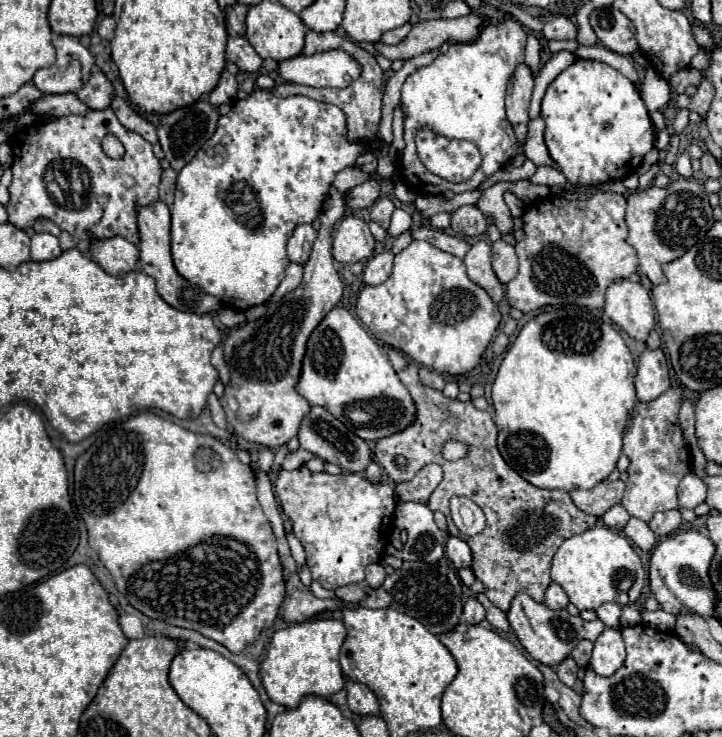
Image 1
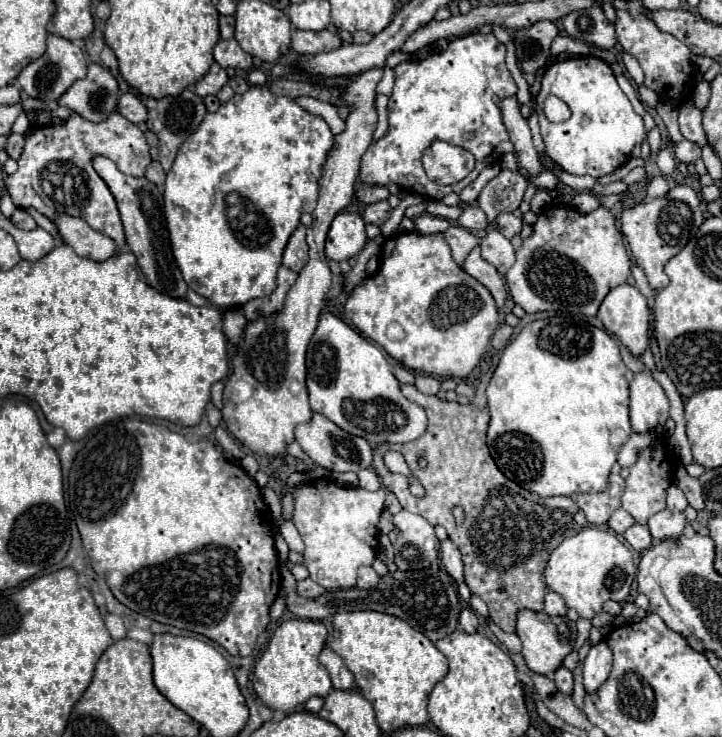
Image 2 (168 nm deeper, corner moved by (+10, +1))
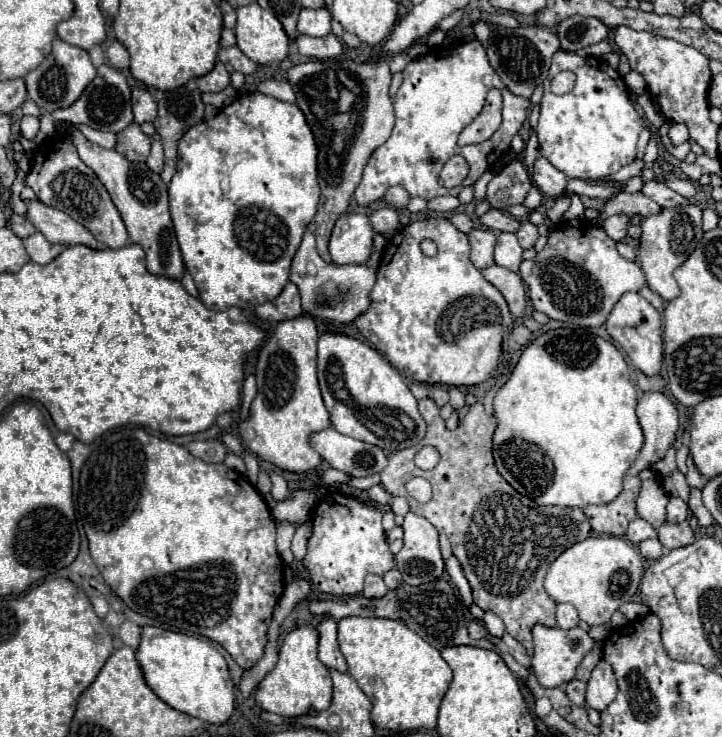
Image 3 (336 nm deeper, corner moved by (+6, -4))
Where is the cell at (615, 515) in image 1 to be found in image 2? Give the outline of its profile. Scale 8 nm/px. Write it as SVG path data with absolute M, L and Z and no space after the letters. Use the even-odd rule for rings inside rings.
M616 509L616 511L612 513L612 517L608 519L606 525L608 525L612 531L616 531L616 533L624 533L626 527L634 525L634 519L632 519L624 509Z

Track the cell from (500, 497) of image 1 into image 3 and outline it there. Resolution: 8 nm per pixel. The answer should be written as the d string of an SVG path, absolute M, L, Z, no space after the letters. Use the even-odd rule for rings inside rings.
M430 398L420 400L418 408L428 424L428 432L418 446L400 450L388 458L388 466L380 472L382 486L392 496L408 498L414 514L424 516L438 532L448 536L452 552L470 582L474 602L482 610L498 614L506 624L506 632L532 656L532 626L556 626L556 602L544 590L544 576L550 564L564 550L586 540L592 528L580 508L540 506L514 492L494 466L492 434L496 418L488 416L480 402L470 406L456 430L444 426L438 406ZM426 444L432 444L440 452L440 462L432 470L420 470L414 464L414 454ZM414 476L430 480L434 492L430 502L422 504L406 494L404 484Z

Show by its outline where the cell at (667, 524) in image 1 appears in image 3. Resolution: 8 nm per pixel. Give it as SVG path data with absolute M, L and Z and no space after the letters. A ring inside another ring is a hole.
M684 520L682 524L664 522L664 524L658 528L658 540L662 542L664 548L674 550L674 548L682 548L682 546L692 544L692 542L694 542L694 532L692 532L688 520Z

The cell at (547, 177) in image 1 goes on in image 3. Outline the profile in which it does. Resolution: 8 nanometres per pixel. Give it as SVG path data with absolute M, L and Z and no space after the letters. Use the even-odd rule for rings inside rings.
M488 170L488 172L484 172L480 178L478 178L478 182L474 184L474 198L476 200L484 200L484 196L486 196L486 184L492 180L492 172Z

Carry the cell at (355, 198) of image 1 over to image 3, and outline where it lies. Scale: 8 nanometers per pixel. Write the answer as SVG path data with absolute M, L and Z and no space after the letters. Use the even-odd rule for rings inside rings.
M392 186L386 196L384 196L384 202L388 206L394 206L394 208L406 208L408 202L410 202L410 194L406 192L406 188L402 186Z

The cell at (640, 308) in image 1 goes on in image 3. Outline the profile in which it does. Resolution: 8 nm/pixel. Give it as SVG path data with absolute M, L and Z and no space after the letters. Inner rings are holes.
M638 292L624 294L618 300L618 304L614 306L614 310L610 312L604 326L606 326L608 334L610 334L610 338L626 352L626 356L630 358L630 362L632 362L632 366L636 370L640 370L646 376L660 374L662 360L664 360L662 318L660 318L660 312L646 298L642 298Z

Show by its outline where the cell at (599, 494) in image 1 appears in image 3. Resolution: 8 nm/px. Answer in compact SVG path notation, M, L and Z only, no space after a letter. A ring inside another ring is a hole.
M626 476L624 478L624 490L622 494L604 506L588 506L584 508L586 518L590 520L590 526L598 534L612 534L612 536L624 536L628 530L628 524L638 518L636 512L636 498L640 494L640 478L638 476Z

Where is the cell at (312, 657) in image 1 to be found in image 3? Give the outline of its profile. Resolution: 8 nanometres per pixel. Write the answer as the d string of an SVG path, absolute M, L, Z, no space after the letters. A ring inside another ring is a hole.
M300 626L282 642L278 664L272 672L264 676L264 680L256 688L256 702L268 712L280 716L304 716L310 710L322 712L330 706L332 700L332 680L328 668L318 660L318 632L312 626Z

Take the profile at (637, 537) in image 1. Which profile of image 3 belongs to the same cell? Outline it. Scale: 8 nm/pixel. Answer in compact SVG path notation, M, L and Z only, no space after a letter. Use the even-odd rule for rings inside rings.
M658 538L644 540L642 544L638 544L638 550L640 550L640 554L642 554L646 560L658 560L658 558L664 554L664 548L662 548L662 544L660 544Z

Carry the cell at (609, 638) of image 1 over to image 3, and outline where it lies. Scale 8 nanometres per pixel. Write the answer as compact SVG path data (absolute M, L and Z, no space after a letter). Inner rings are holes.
M600 660L600 664L594 668L590 680L588 680L588 692L586 692L586 704L594 710L606 710L608 704L616 698L618 686L614 672L606 660Z

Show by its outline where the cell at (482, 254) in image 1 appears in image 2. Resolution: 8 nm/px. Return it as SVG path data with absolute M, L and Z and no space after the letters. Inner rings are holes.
M474 247L474 249L470 251L470 255L466 257L462 269L464 269L468 275L472 275L476 281L480 281L480 283L492 293L492 297L494 297L494 301L496 301L498 307L504 307L504 301L506 301L506 297L508 297L506 283L504 283L502 275L496 271L496 267L490 265L490 263L486 263L486 261L482 259L480 247Z

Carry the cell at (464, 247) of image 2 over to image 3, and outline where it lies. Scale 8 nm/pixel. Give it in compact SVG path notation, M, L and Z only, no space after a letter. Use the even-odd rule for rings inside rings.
M472 230L470 232L470 244L472 244L470 260L478 270L484 270L484 268L494 264L496 234L492 230Z

